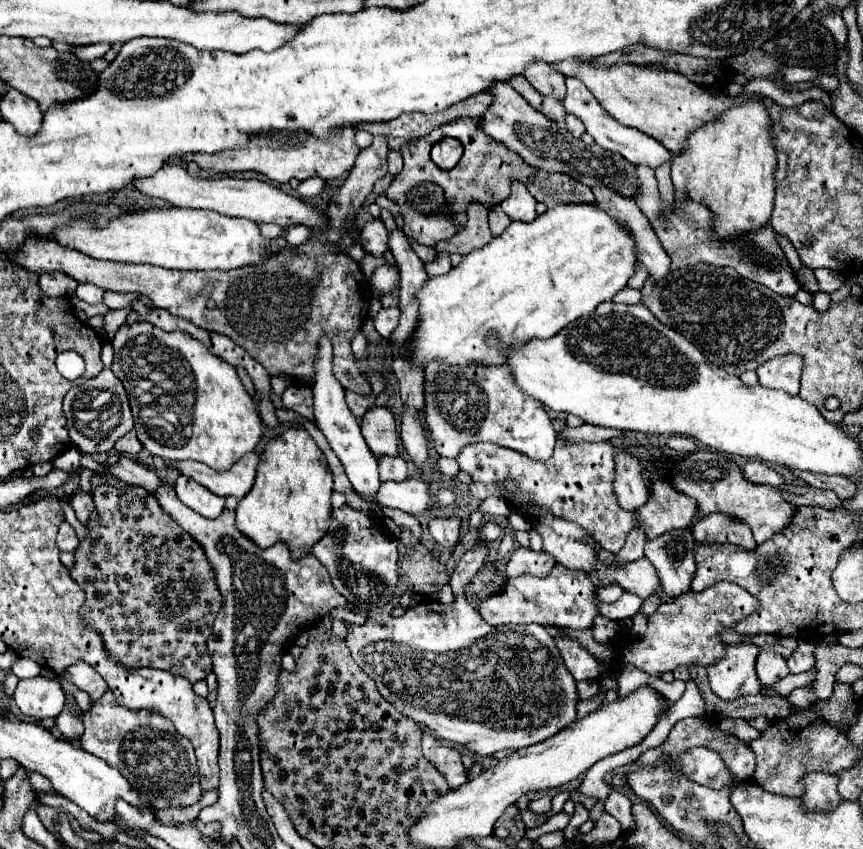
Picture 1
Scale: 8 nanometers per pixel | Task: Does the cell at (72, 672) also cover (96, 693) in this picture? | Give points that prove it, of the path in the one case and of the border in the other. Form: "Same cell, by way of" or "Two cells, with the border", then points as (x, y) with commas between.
Same cell, by way of (90, 676)

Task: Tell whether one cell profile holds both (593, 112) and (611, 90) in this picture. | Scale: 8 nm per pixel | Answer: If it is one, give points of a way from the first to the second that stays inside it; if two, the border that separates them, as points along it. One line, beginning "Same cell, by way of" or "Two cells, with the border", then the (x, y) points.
Two cells, with the border (571, 77), (581, 80), (584, 86), (592, 92), (598, 104), (601, 104), (602, 108), (614, 120), (632, 128)

